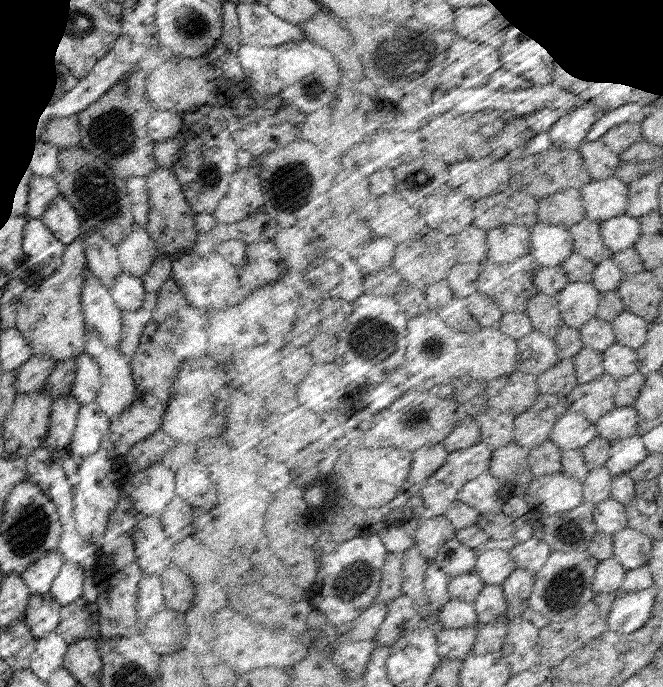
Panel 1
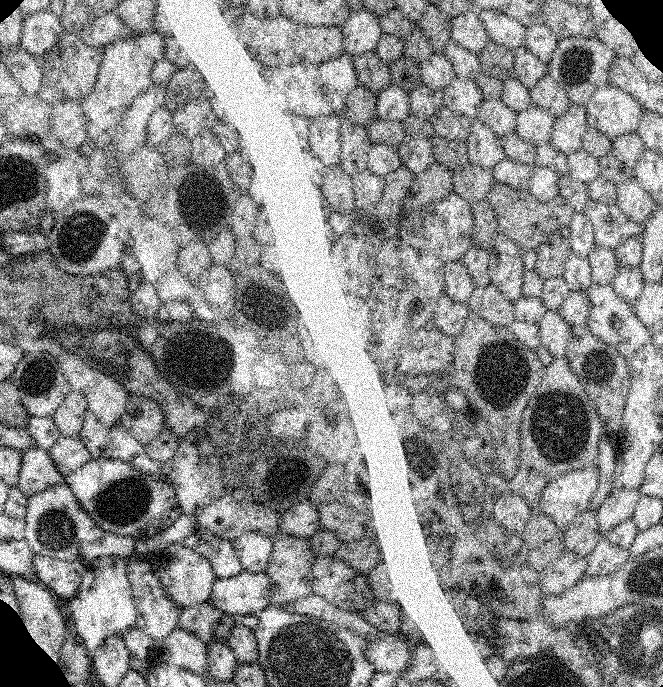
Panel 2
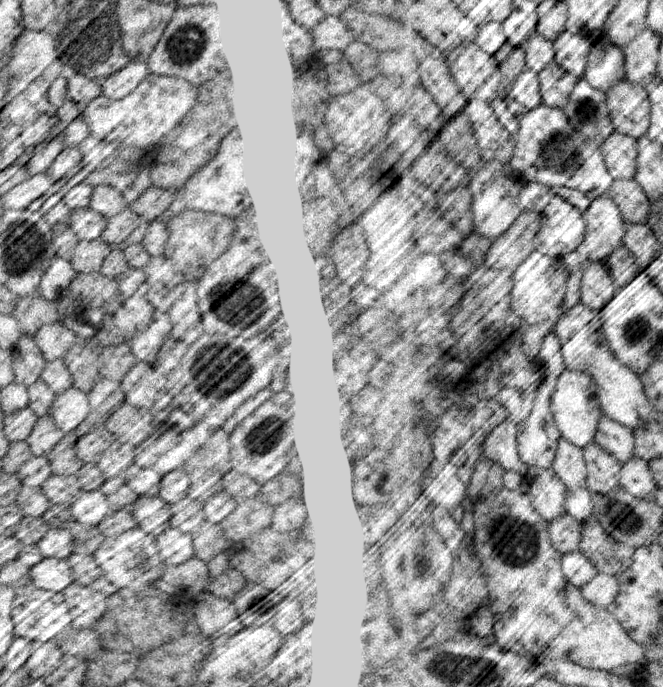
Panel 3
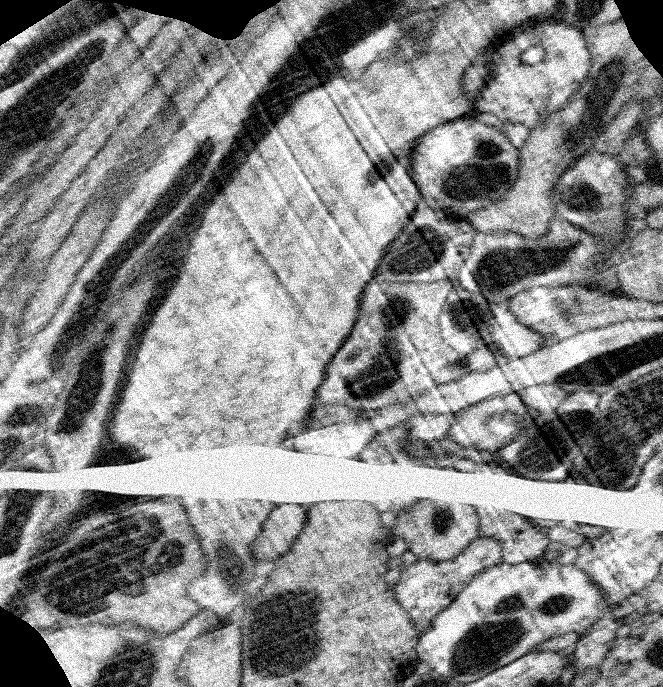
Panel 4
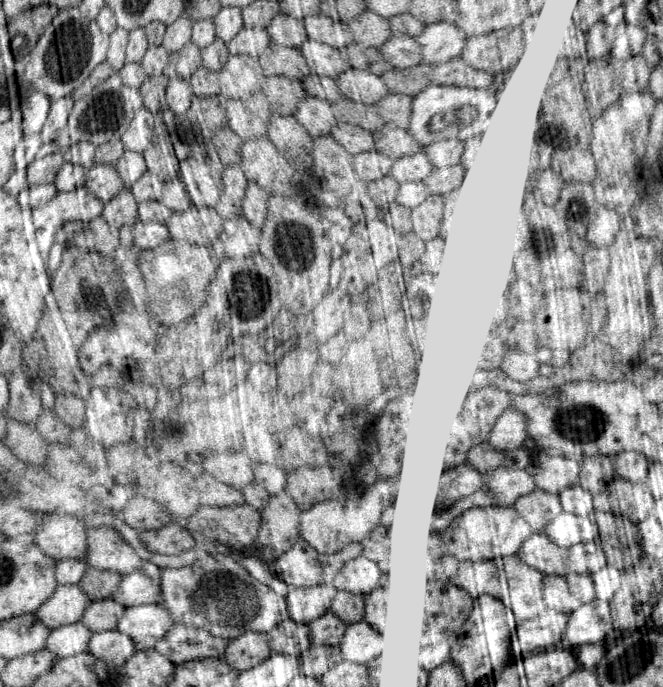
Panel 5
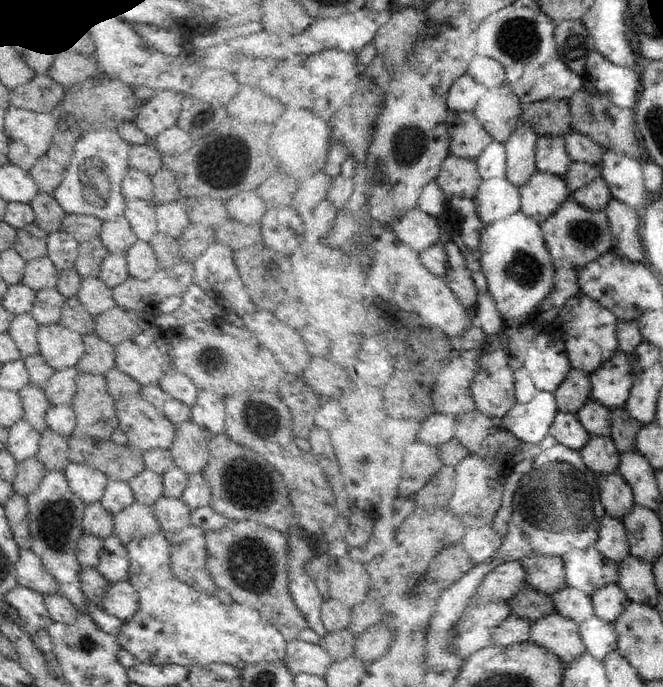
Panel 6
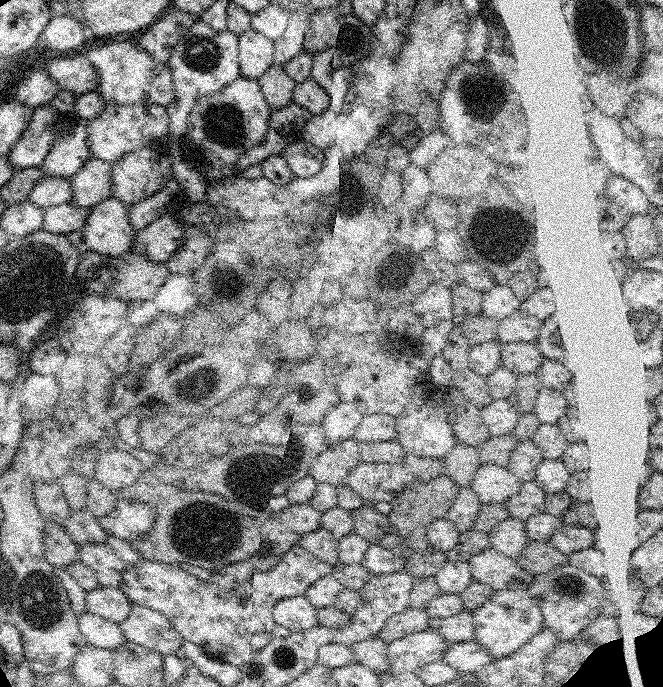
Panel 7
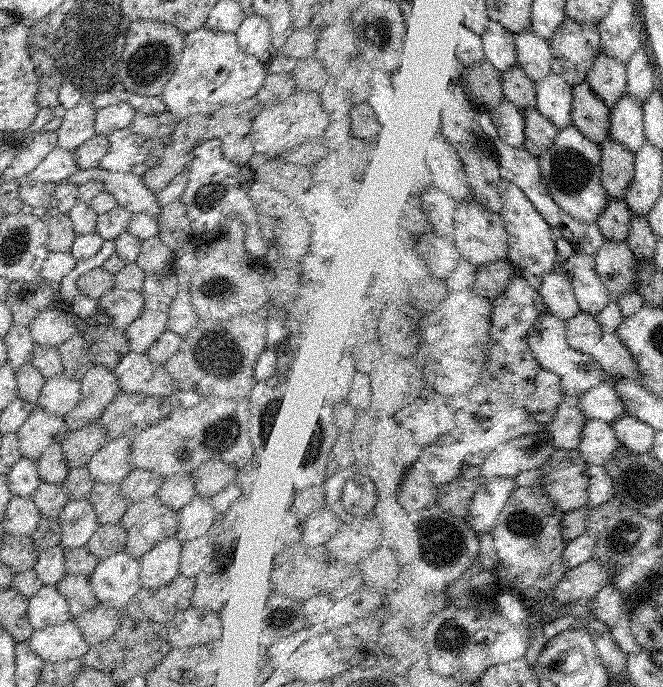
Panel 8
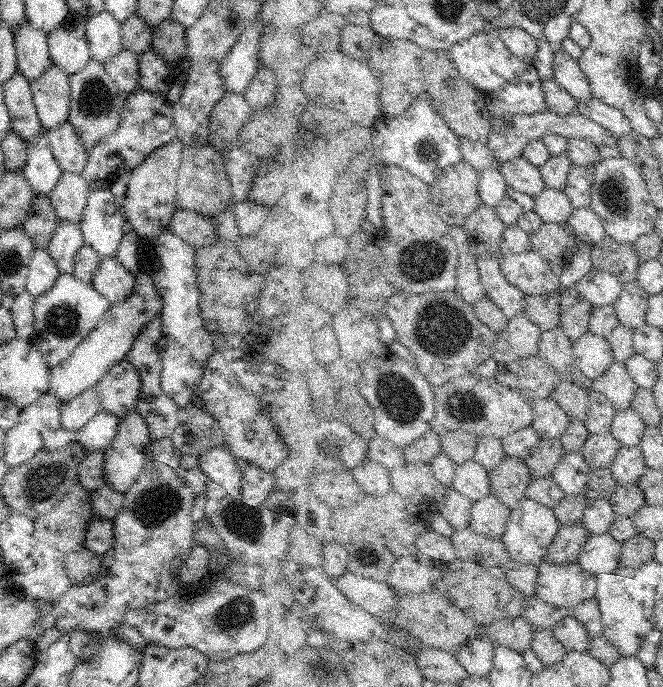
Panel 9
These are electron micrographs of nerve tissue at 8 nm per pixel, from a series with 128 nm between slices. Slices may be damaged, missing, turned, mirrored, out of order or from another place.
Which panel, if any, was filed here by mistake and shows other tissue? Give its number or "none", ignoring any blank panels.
4

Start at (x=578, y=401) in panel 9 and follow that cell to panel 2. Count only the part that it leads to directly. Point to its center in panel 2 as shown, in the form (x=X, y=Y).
(x=452, y=154)

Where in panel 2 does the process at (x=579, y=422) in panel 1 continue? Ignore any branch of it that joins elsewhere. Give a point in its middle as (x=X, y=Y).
(x=485, y=148)

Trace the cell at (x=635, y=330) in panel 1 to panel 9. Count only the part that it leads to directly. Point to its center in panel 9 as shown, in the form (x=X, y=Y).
(x=628, y=465)

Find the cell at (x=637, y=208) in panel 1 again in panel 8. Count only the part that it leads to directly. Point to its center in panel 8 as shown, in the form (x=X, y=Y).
(x=29, y=666)

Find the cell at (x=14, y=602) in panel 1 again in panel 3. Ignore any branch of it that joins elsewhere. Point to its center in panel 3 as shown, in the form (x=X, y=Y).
(x=573, y=51)

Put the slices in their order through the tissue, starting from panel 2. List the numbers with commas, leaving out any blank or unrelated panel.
2, 7, 6, 5, 3, 9, 8, 1

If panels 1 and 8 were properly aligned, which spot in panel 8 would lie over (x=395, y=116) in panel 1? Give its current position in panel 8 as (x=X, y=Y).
(x=356, y=639)

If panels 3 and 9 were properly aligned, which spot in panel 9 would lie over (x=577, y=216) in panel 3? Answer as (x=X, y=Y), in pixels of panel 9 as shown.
(x=123, y=202)

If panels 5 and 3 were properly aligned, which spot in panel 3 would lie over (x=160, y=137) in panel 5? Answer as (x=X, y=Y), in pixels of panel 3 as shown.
(x=79, y=301)

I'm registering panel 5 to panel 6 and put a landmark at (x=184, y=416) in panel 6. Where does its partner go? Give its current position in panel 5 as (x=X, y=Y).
(x=232, y=220)

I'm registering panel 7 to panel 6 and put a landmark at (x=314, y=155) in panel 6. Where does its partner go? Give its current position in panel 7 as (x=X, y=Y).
(x=437, y=167)

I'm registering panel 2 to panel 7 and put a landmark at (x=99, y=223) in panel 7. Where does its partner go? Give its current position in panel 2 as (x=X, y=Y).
(x=237, y=602)

